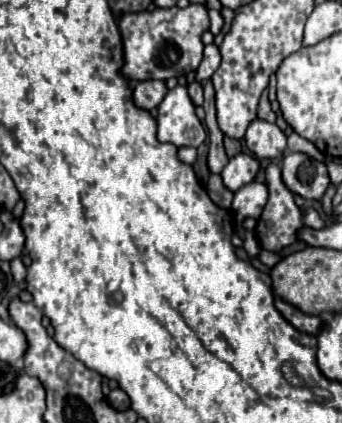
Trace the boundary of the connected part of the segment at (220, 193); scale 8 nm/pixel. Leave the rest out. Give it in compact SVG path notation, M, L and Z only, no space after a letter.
M211 174L207 190L210 198L217 205L225 209L231 207L234 194L224 187L220 175Z

